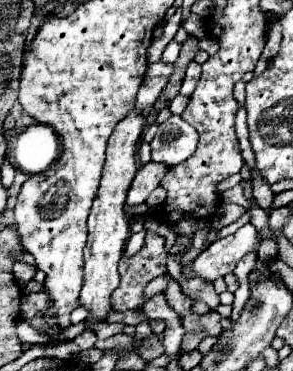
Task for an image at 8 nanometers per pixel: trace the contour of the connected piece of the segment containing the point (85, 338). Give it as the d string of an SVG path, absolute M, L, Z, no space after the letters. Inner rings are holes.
M83 331L83 333L75 339L75 343L79 345L79 349L81 349L81 351L91 349L91 347L95 345L95 341L97 341L97 335L95 335L93 331Z

